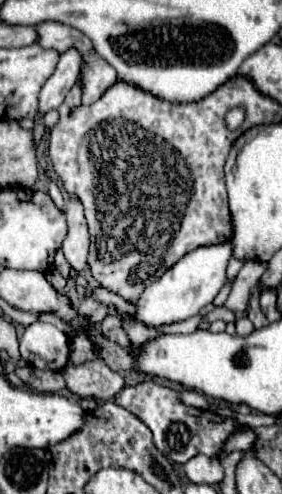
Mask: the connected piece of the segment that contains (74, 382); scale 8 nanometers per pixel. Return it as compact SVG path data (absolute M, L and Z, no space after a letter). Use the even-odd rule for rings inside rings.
M69 360L61 374L67 388L81 398L95 398L107 402L113 400L115 394L125 386L123 376L119 372L113 372L103 360L85 362L81 366Z

